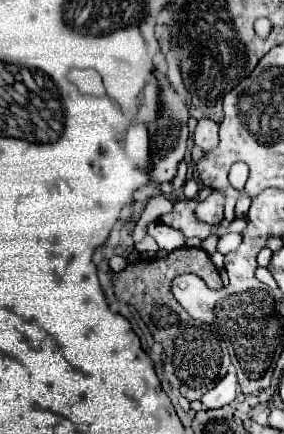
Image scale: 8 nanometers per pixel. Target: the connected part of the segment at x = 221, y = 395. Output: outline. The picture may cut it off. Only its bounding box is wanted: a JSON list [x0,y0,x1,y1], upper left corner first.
[200,372,238,408]

